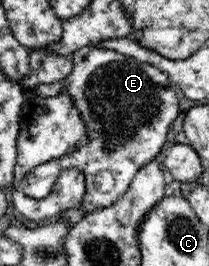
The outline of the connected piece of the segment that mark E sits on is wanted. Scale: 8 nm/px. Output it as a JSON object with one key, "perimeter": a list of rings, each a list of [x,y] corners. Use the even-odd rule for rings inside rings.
{"perimeter":[[[96,46],[79,48],[69,58],[74,68],[68,78],[58,80],[58,82],[50,82],[50,84],[38,84],[37,87],[31,88],[30,94],[46,98],[58,96],[62,92],[69,94],[77,106],[77,112],[81,116],[81,124],[86,130],[88,140],[82,142],[70,154],[64,154],[58,160],[50,160],[50,162],[34,168],[21,181],[21,187],[27,196],[44,199],[53,194],[52,188],[62,172],[76,169],[86,177],[86,196],[82,200],[81,207],[90,215],[118,203],[134,180],[134,176],[159,155],[167,136],[172,133],[172,122],[176,120],[176,116],[183,112],[178,108],[179,95],[177,90],[172,90],[168,73],[152,64],[140,62],[112,49],[101,49]]]}

